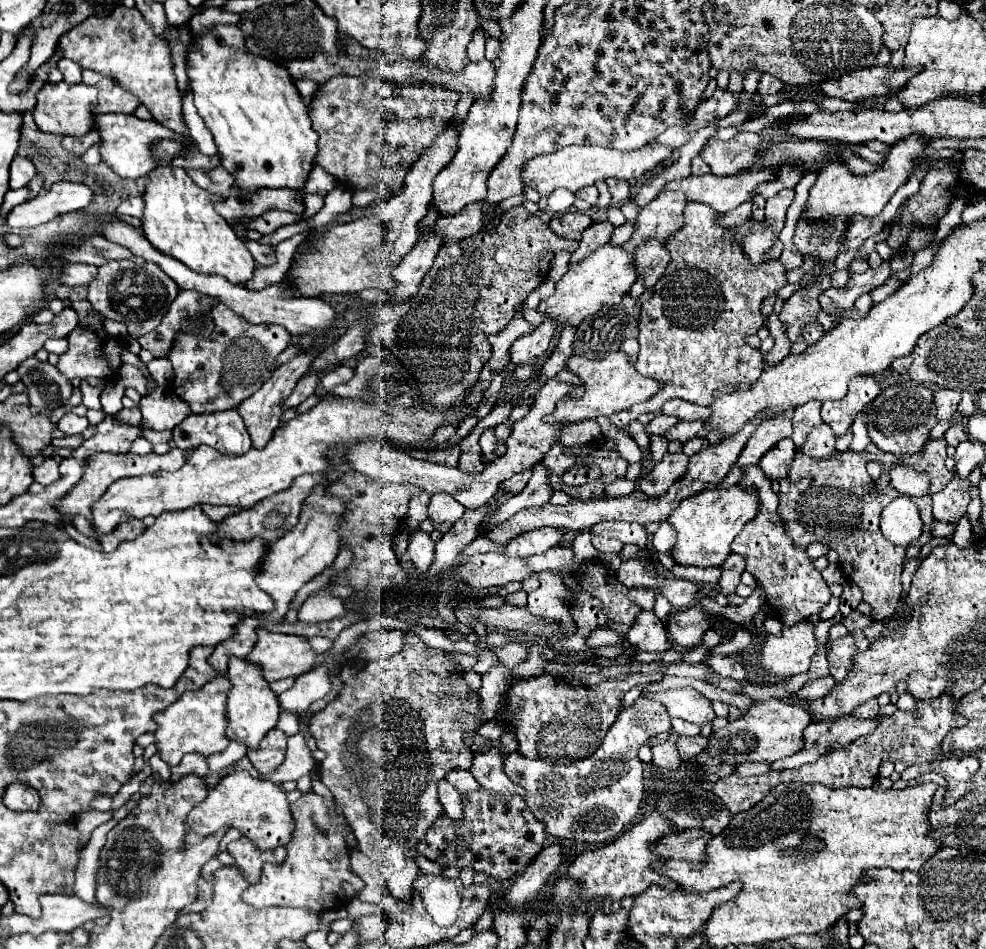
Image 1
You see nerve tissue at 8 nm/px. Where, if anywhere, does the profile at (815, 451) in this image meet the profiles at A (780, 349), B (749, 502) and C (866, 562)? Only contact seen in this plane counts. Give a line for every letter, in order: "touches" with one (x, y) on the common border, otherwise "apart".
A: apart
B: apart
C: touches (814, 457)

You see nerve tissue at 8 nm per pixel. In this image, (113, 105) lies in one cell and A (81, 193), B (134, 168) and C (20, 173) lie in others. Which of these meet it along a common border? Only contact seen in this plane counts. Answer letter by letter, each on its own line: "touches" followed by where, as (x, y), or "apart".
A: apart
B: touches (114, 112)
C: apart

